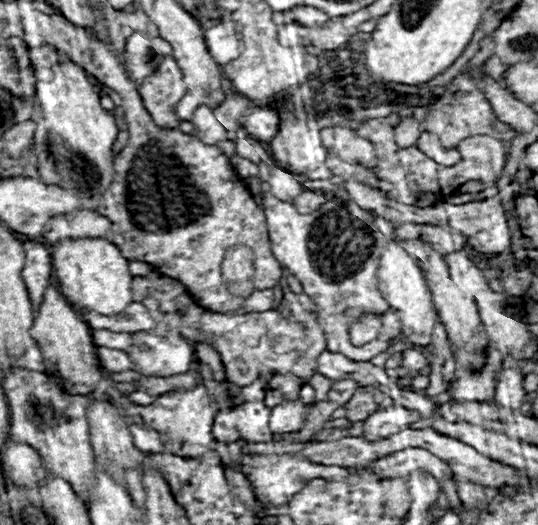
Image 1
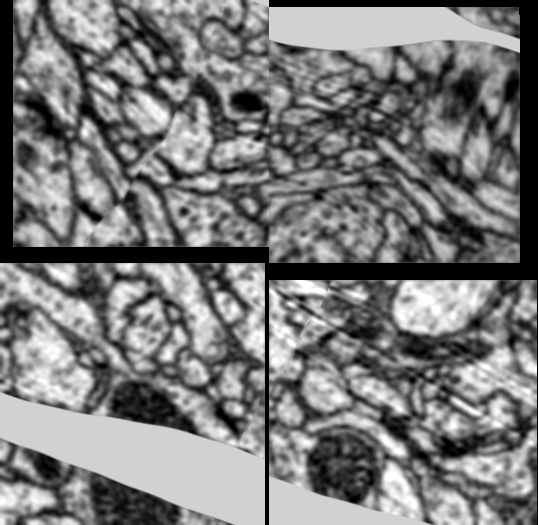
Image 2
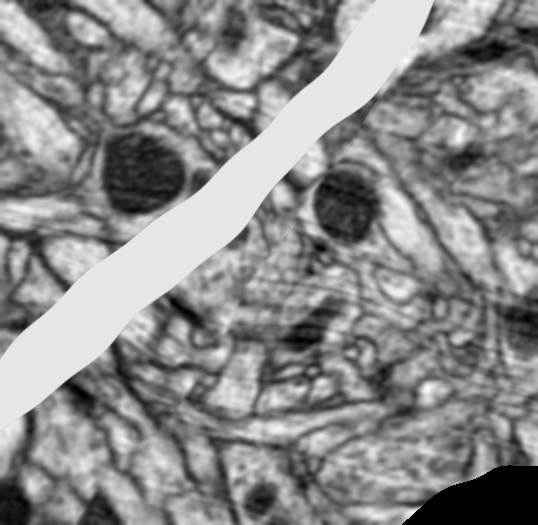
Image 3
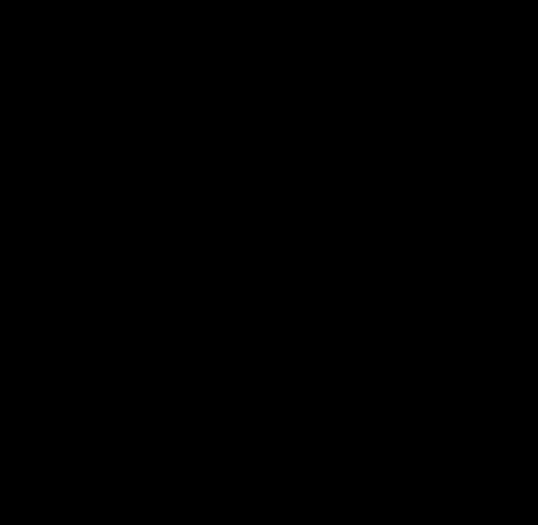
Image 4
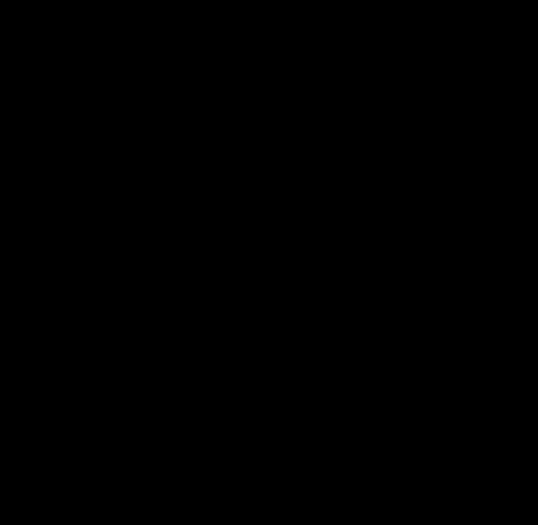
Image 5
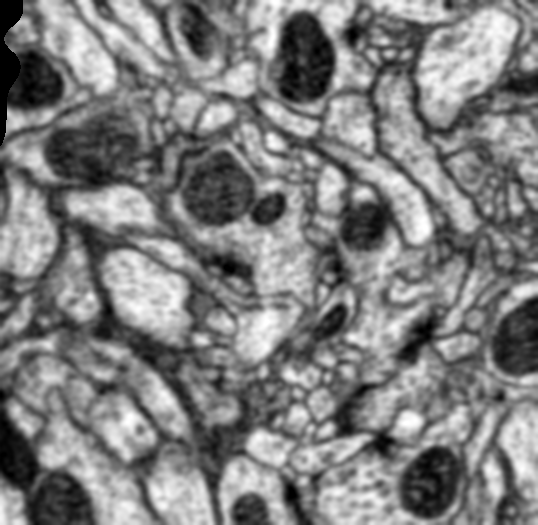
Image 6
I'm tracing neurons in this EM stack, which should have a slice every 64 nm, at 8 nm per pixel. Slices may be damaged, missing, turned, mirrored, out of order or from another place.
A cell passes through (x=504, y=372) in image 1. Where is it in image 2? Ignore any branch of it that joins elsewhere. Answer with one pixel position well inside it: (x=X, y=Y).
(x=476, y=159)

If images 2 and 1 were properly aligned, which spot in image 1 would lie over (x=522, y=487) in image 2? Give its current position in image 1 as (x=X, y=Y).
(x=495, y=238)

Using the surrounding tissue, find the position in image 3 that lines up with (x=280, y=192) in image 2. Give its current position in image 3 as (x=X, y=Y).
(x=345, y=422)

